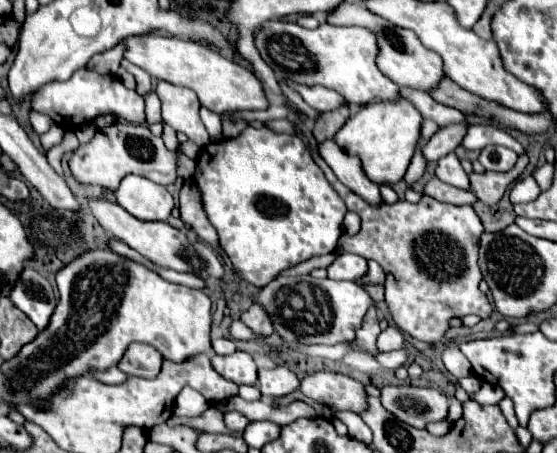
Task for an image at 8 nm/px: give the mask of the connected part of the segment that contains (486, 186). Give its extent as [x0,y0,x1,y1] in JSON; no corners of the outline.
[471,166,523,204]

